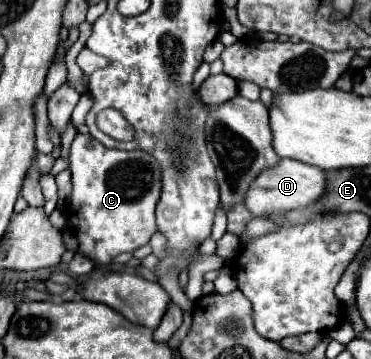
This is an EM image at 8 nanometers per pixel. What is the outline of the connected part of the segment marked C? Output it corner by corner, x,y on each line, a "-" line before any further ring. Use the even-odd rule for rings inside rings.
78,133
70,147
70,171
72,171
72,199
70,199
68,223
72,227
72,233
78,237
84,255
88,255
99,266
108,266
116,255
132,253
144,243
148,245
150,237
158,231
154,211
162,193
162,167
152,155
138,149
136,151
108,149
92,135

